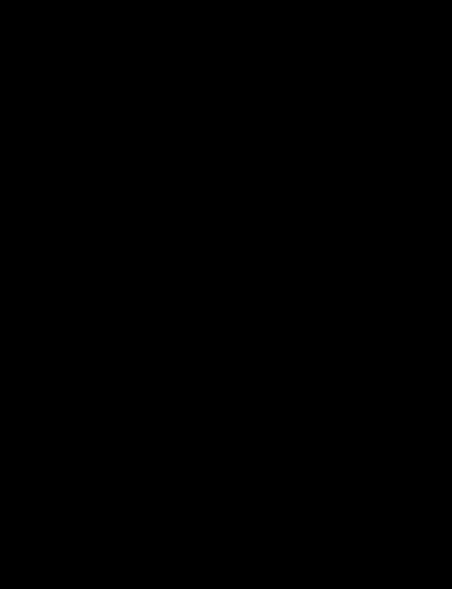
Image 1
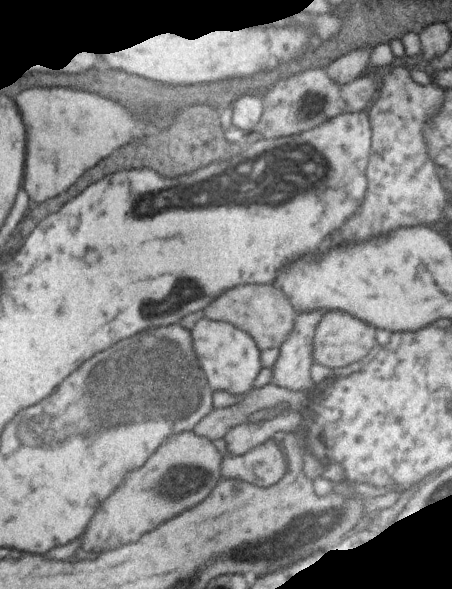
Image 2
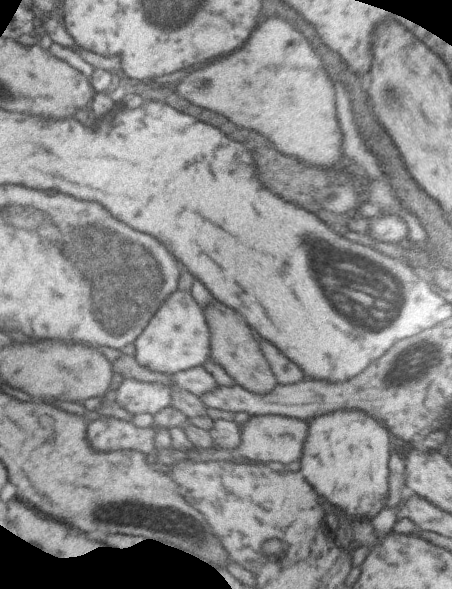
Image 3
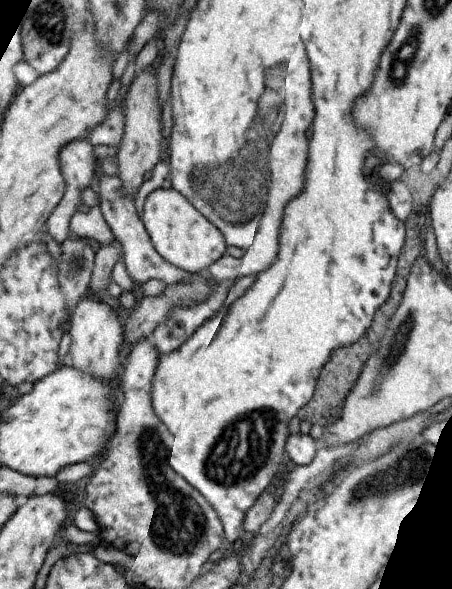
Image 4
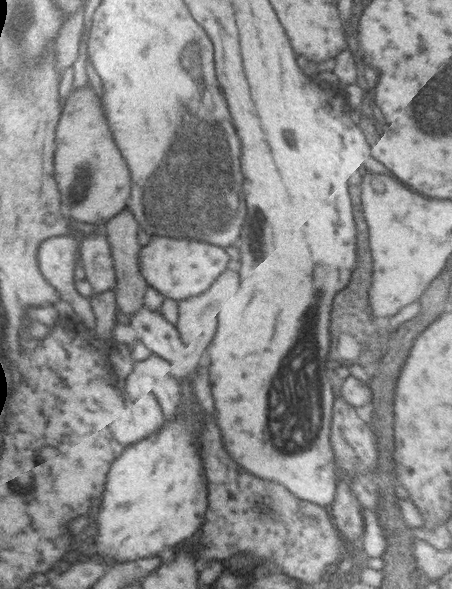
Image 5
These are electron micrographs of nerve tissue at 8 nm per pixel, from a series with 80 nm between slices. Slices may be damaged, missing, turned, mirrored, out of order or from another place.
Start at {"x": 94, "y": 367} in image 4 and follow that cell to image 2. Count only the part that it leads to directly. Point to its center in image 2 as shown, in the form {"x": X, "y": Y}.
{"x": 340, "y": 339}

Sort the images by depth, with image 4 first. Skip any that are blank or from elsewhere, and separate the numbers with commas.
4, 3, 5, 2

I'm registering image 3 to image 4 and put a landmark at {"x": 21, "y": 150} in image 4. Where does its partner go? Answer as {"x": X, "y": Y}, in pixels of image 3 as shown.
{"x": 86, "y": 495}

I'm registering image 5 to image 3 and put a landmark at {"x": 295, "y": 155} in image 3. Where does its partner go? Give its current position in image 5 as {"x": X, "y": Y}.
{"x": 365, "y": 303}

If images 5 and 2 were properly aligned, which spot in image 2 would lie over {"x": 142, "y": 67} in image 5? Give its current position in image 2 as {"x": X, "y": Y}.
{"x": 73, "y": 478}

